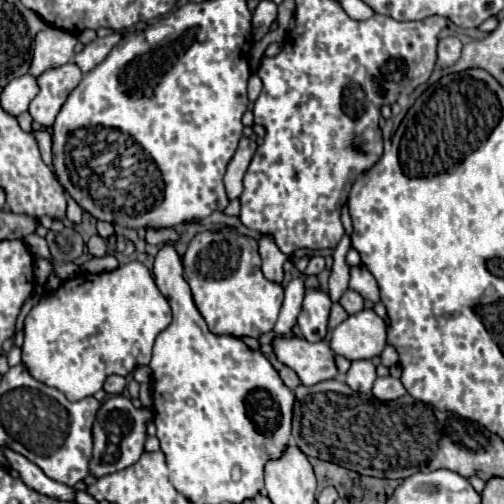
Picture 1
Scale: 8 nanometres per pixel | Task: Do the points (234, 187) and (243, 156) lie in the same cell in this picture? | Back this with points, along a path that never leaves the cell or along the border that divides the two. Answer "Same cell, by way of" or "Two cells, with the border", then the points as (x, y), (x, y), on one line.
Same cell, by way of (234, 172)

